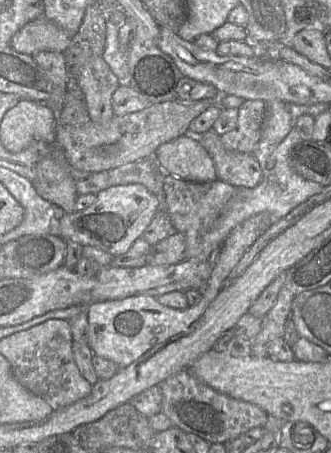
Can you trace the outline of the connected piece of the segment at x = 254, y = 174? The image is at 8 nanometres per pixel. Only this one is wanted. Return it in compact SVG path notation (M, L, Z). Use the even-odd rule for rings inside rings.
M212 129L196 136L213 160L217 179L237 188L253 188L262 180L262 169L253 154L227 150Z

